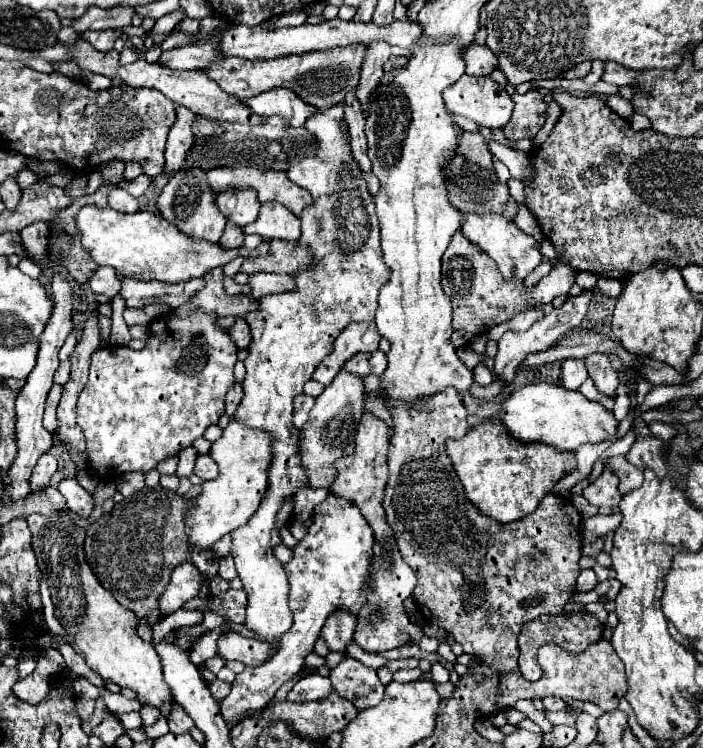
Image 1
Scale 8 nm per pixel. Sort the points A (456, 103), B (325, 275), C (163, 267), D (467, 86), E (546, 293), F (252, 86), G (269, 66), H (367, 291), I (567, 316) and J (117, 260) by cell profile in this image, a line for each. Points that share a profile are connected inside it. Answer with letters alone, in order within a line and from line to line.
A D
B H
C J
E
F G
I

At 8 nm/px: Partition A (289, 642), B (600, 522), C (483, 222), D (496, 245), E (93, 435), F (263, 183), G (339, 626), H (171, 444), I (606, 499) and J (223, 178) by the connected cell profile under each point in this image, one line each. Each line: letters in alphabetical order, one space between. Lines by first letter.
A
B
C D
E H
F J
G
I

